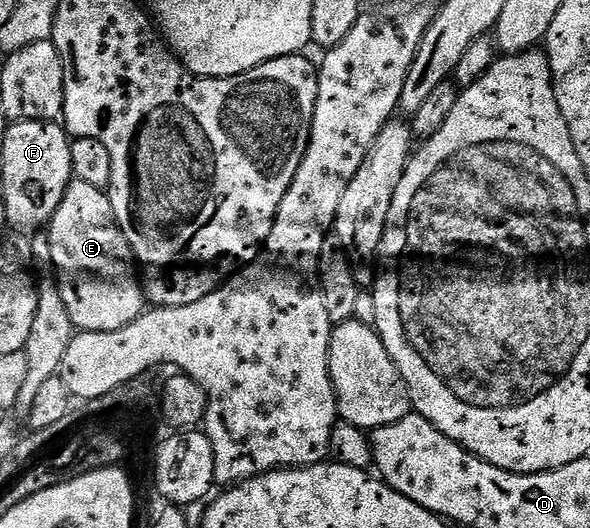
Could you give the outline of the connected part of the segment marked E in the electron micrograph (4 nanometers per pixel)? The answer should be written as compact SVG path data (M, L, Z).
M83 180L72 181L66 188L66 196L62 196L62 204L58 204L58 212L54 212L48 223L46 233L62 301L77 331L114 332L126 328L126 324L144 313L144 287L137 267L130 261L132 250L116 222L105 191Z

